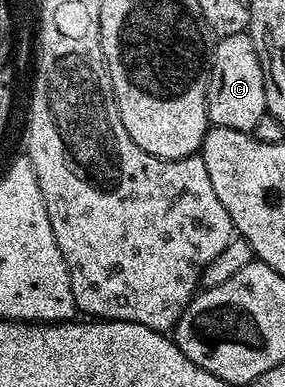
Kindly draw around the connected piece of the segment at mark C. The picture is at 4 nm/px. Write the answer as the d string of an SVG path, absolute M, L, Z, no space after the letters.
M249 33L219 38L210 55L210 83L208 84L208 116L211 123L224 128L253 132L266 113L266 77L256 56L256 44Z

